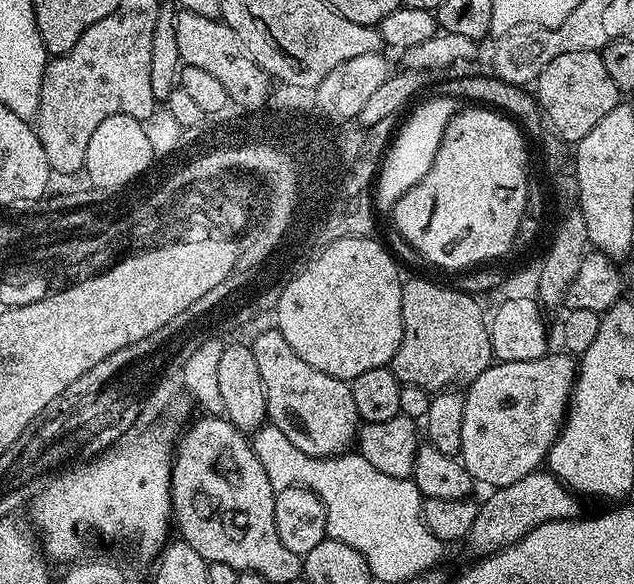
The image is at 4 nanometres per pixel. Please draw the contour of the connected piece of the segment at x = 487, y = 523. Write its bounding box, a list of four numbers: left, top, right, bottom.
[466,469,581,557]

